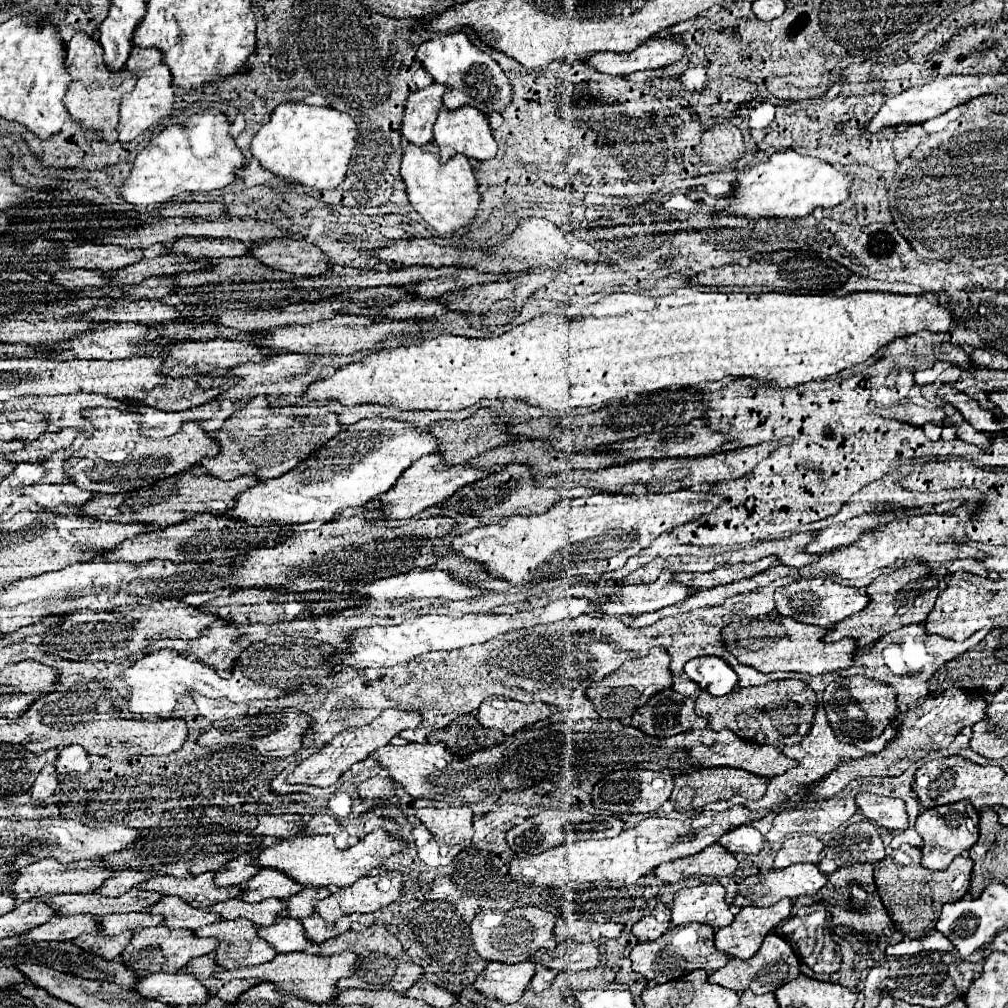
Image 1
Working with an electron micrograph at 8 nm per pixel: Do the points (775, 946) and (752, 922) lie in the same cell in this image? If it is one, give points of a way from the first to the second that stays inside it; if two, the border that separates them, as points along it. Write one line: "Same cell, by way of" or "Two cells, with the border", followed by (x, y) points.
Two cells, with the border (732, 958), (751, 959), (761, 948), (765, 937), (773, 932)

